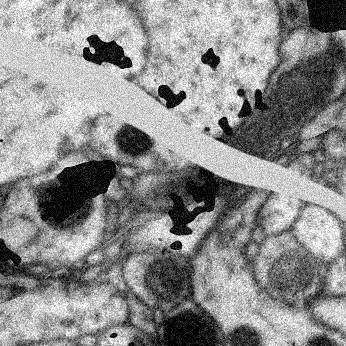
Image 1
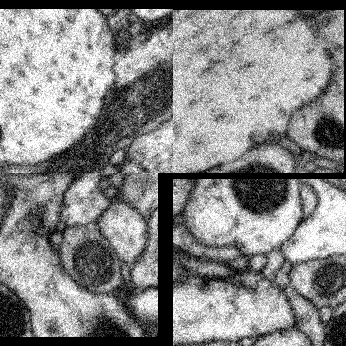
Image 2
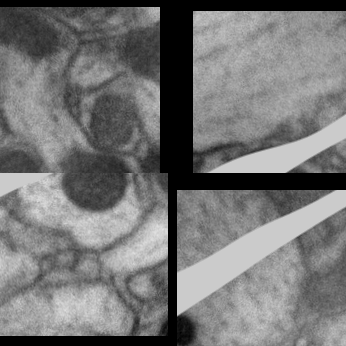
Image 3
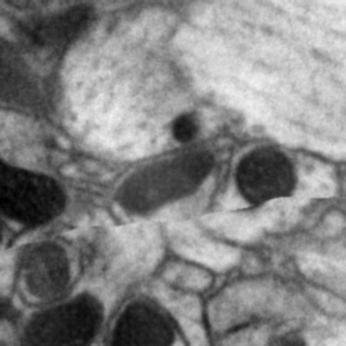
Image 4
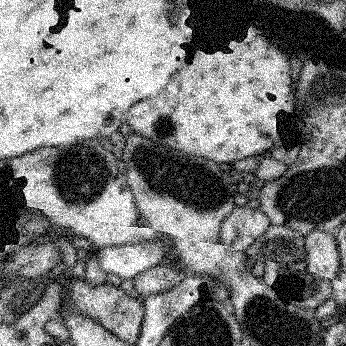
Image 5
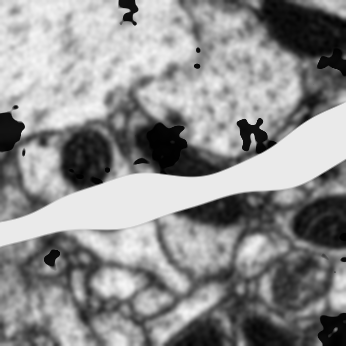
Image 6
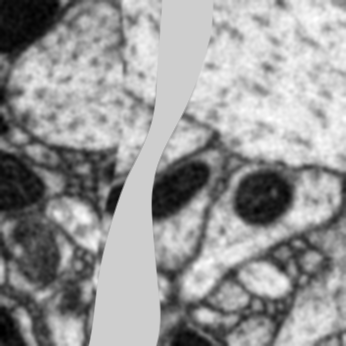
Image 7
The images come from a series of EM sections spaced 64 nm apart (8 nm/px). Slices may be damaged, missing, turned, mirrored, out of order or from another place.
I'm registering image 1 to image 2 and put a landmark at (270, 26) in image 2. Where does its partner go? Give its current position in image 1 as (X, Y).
(95, 5)

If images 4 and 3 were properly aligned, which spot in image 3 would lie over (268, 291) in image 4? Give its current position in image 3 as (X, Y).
(72, 298)

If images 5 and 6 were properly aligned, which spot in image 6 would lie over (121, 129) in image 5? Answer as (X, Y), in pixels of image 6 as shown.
(123, 107)

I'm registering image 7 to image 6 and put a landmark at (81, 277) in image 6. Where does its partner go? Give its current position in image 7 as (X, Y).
(292, 275)

